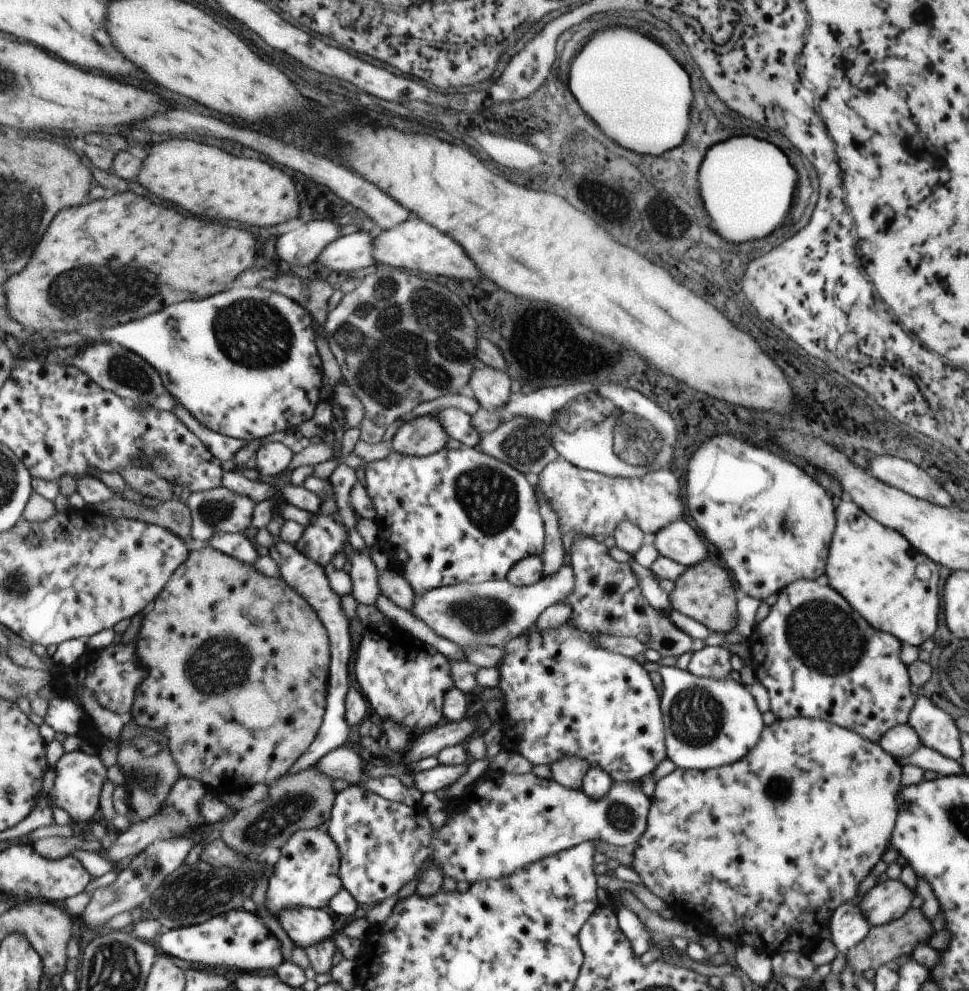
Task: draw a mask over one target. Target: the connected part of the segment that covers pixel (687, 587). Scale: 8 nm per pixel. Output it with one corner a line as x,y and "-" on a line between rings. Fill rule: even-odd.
704,560
695,566
686,567
675,581
675,588
669,595
671,609
700,622
711,633
729,633
737,625
737,601
734,586
728,572
712,560

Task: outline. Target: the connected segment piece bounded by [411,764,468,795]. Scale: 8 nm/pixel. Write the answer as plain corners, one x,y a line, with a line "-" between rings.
466,764
459,766
438,765
432,770
423,772
413,772
414,779
413,787
415,787
422,795
437,790
450,787
454,782
467,771

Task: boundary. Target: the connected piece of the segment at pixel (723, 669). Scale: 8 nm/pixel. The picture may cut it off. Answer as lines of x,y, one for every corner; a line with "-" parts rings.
707,645
694,652
688,671
698,677
725,680
730,677
735,667
735,659
726,647

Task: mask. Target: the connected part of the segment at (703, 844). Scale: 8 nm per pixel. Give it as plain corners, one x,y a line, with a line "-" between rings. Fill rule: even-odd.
799,717
778,719
761,735
754,754
742,758
742,762
721,768
698,771
676,768
655,784
655,792
649,810
648,829
640,841
632,846
634,852
633,869
640,875
644,885
668,906
683,909
698,920
704,920
712,926
718,939
727,939
736,946
751,945
764,950
770,957
787,951
801,953
806,942
818,940
818,934
831,924
834,910
844,902
850,902
856,896
858,884
878,865
888,842
892,843
892,834
897,823
898,794
900,794
900,766
894,757
868,739
861,738
856,731
850,731
836,723
820,722
820,719
-
802,932
808,932
808,938

